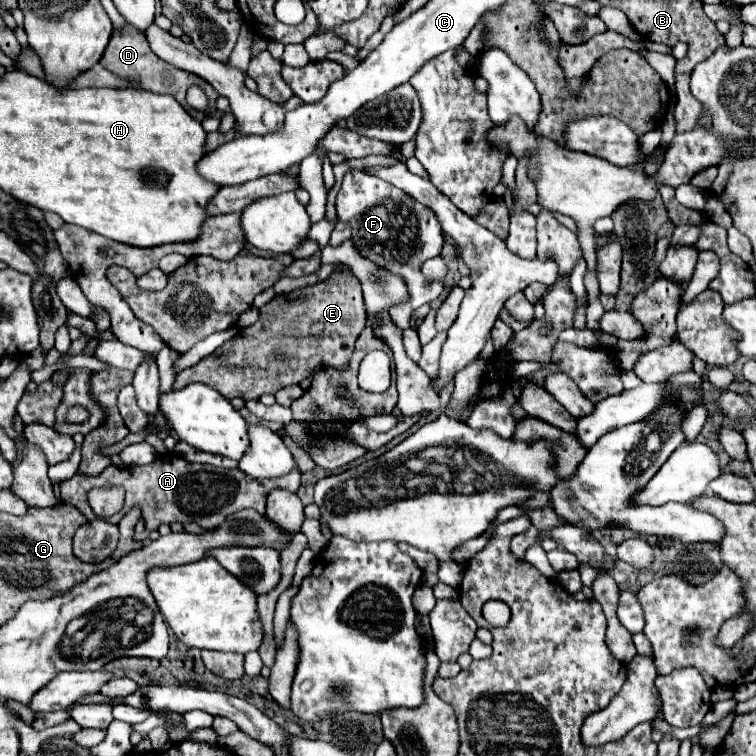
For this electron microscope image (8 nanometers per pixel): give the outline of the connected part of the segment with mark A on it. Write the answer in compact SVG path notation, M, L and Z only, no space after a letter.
M166 453L158 459L154 459L146 467L122 467L120 469L116 465L110 465L96 477L76 471L74 477L60 483L60 495L62 495L64 503L74 505L76 509L80 509L80 513L86 515L88 521L92 521L98 515L90 507L86 507L86 493L94 487L120 485L126 491L126 501L124 501L124 507L120 509L120 513L112 515L108 521L118 523L134 505L138 505L142 509L145 535L148 535L154 529L158 529L158 525L172 523L172 521L178 521L178 523L196 521L202 529L214 529L216 525L220 525L220 521L224 521L224 517L228 517L230 513L236 513L240 509L246 509L246 507L252 507L252 509L264 513L266 495L274 487L298 491L300 477L302 477L302 473L296 467L290 473L276 477L276 479L254 479L254 477L248 477L246 473L242 473L240 469L222 469L222 467L204 465L204 463L188 463L184 457L178 457L176 453Z

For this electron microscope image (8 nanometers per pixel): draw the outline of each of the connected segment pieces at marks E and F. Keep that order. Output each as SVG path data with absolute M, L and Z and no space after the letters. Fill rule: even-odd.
M336 271L316 285L276 295L260 309L260 319L254 325L240 329L212 355L180 371L176 375L174 389L200 381L216 389L226 399L242 397L248 401L300 383L312 375L318 365L346 369L354 353L354 343L366 327L364 319L366 305L360 281L346 271Z
M352 169L344 175L336 199L336 211L338 219L350 225L352 243L356 251L364 259L404 279L410 297L406 301L392 305L390 317L392 321L396 321L396 325L400 325L400 329L408 329L412 311L430 303L442 291L442 281L428 281L420 275L422 263L430 257L440 255L444 245L442 229L434 213L428 207L420 205L418 201L412 201L412 197L408 197L402 189L378 179L376 175Z

